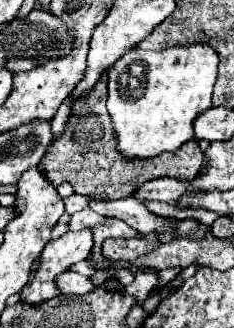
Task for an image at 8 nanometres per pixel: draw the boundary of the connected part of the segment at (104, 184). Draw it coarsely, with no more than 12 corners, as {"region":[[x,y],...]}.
{"region":[[106,77],[76,99],[68,131],[44,157],[52,183],[130,197],[158,177],[194,181],[196,139],[126,159],[106,111]]}

